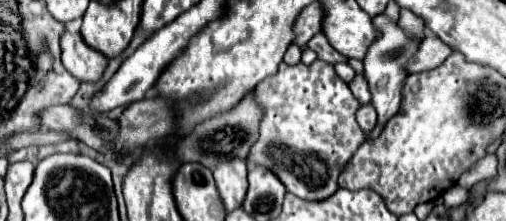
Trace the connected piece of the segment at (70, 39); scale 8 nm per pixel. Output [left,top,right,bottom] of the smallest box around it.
[60,29,108,81]

